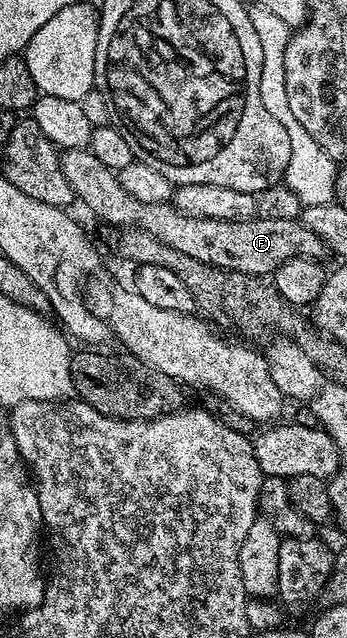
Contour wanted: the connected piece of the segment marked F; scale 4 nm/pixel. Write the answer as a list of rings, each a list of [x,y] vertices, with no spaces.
[[[77,147],[71,151],[62,151],[60,158],[64,177],[68,177],[68,185],[72,185],[75,200],[83,203],[92,214],[106,223],[111,223],[114,229],[123,227],[138,227],[142,231],[152,233],[164,245],[172,249],[180,249],[180,253],[188,253],[188,257],[196,257],[196,261],[204,261],[204,265],[216,265],[225,271],[248,273],[249,275],[273,276],[275,269],[284,265],[284,261],[292,261],[292,257],[321,260],[322,254],[327,254],[328,248],[312,229],[302,224],[301,218],[297,219],[264,219],[255,217],[244,221],[216,221],[208,217],[192,217],[183,213],[169,203],[145,203],[132,197],[128,189],[124,189],[121,178],[108,165],[103,165],[98,158],[87,148]]]

